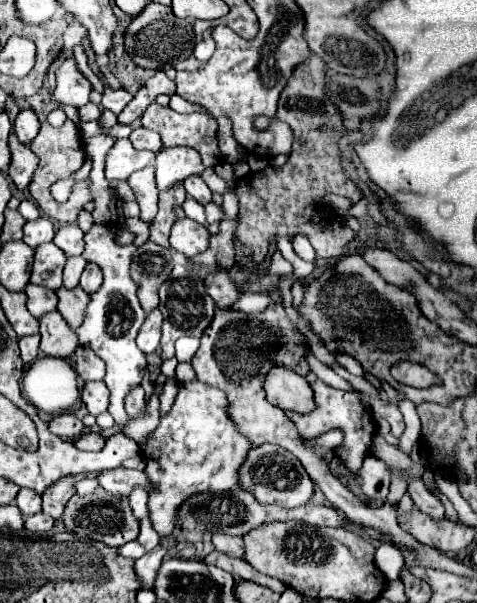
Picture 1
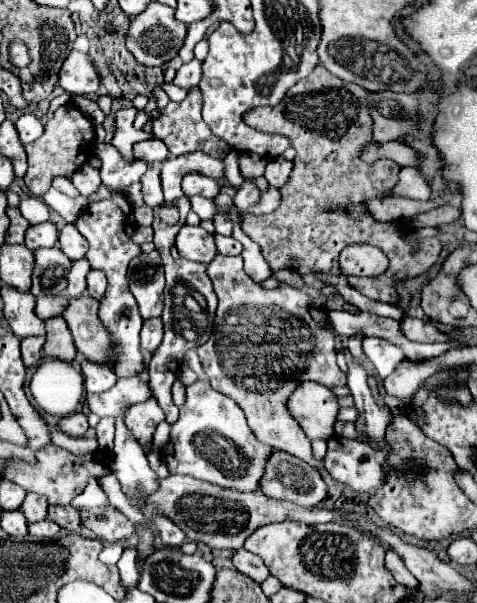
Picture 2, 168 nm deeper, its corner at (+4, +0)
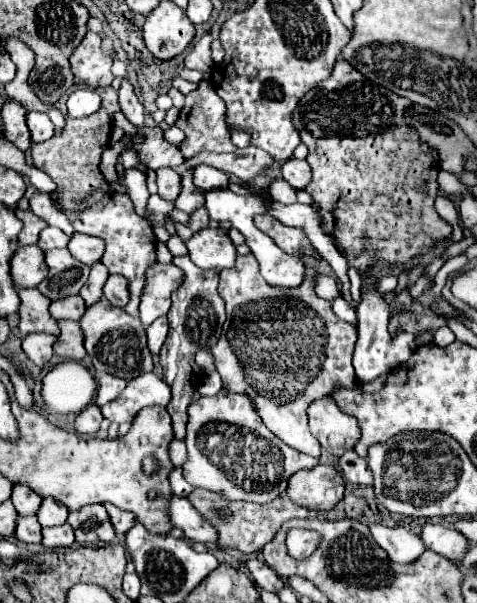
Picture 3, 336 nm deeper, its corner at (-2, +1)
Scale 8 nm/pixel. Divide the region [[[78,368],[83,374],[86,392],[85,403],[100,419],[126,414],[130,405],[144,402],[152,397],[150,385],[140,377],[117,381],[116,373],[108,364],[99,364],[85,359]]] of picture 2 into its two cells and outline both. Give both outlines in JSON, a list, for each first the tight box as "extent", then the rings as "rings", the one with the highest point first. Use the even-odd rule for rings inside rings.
[{"extent":[78,359,116,394],"rings":[[[85,359],[80,362],[78,368],[83,374],[85,392],[98,394],[110,390],[116,385],[116,373],[108,364],[99,364]]]},{"extent":[85,377,152,419],"rings":[[[140,377],[116,381],[112,389],[98,394],[87,393],[85,403],[100,419],[103,417],[118,417],[120,413],[126,414],[130,405],[144,402],[152,397],[150,385],[143,382]]]}]

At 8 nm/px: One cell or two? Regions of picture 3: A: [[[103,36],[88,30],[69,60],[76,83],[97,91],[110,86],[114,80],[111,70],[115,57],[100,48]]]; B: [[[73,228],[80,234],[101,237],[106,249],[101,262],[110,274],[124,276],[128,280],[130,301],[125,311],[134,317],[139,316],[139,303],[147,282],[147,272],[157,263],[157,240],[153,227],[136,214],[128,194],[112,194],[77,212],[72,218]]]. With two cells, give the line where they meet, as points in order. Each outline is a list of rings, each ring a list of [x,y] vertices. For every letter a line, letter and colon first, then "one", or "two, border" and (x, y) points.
A: one
B: one

